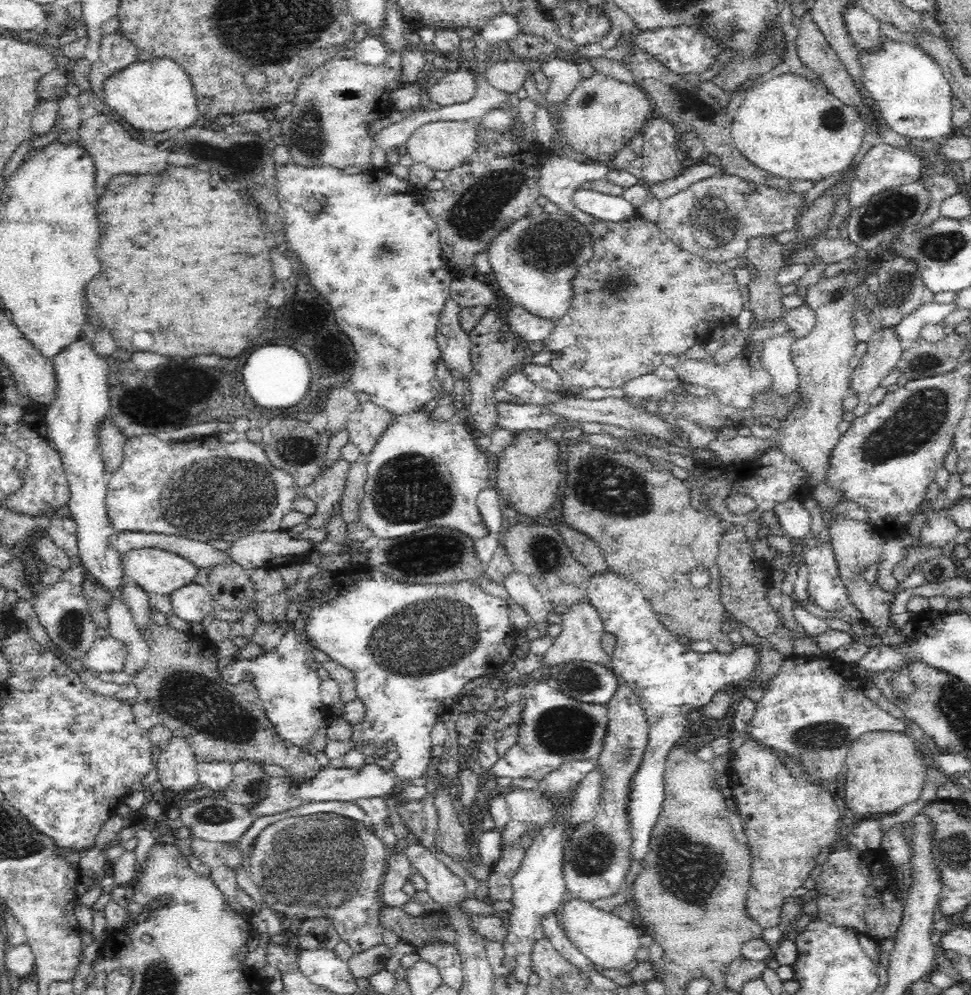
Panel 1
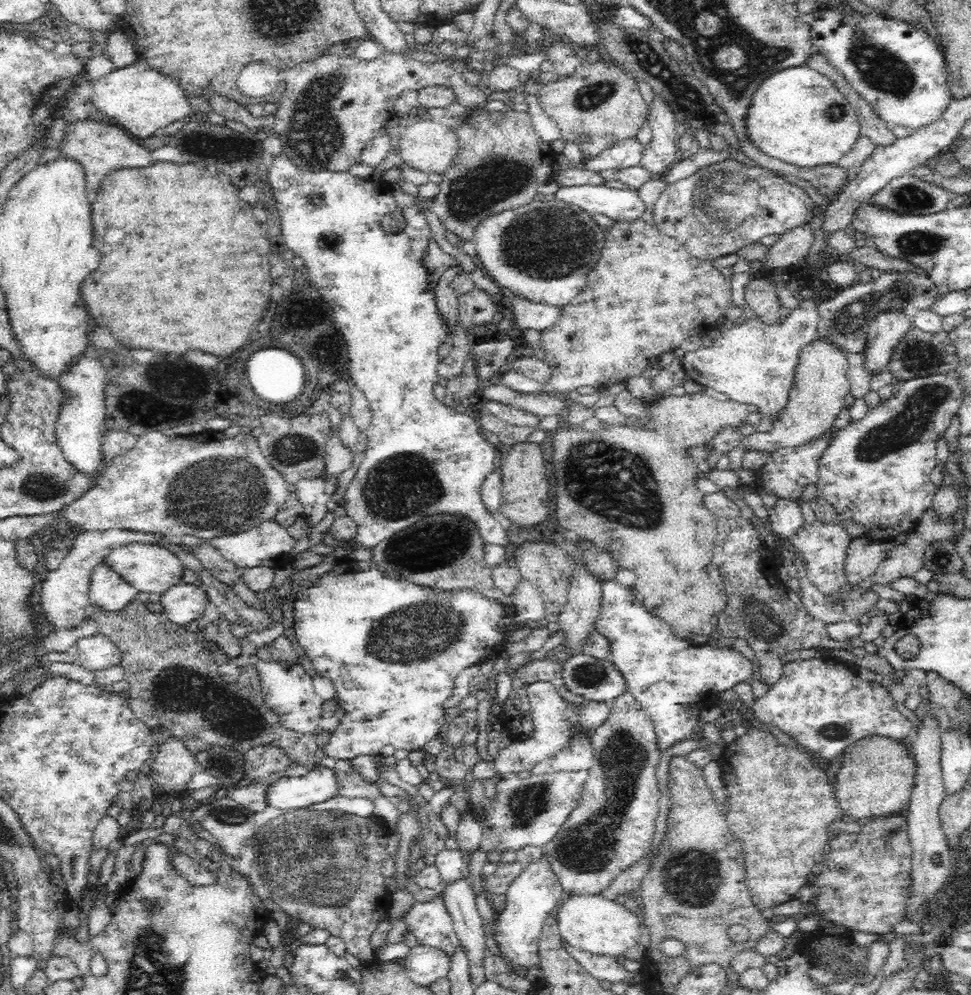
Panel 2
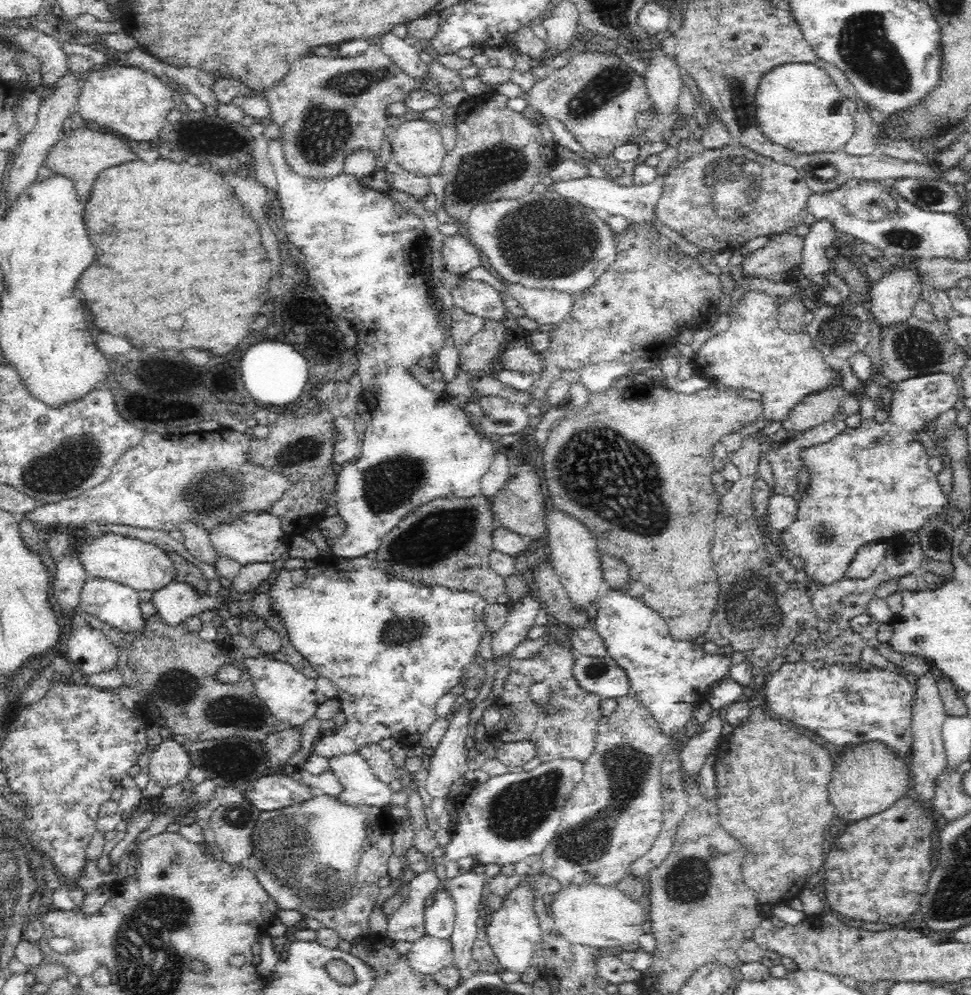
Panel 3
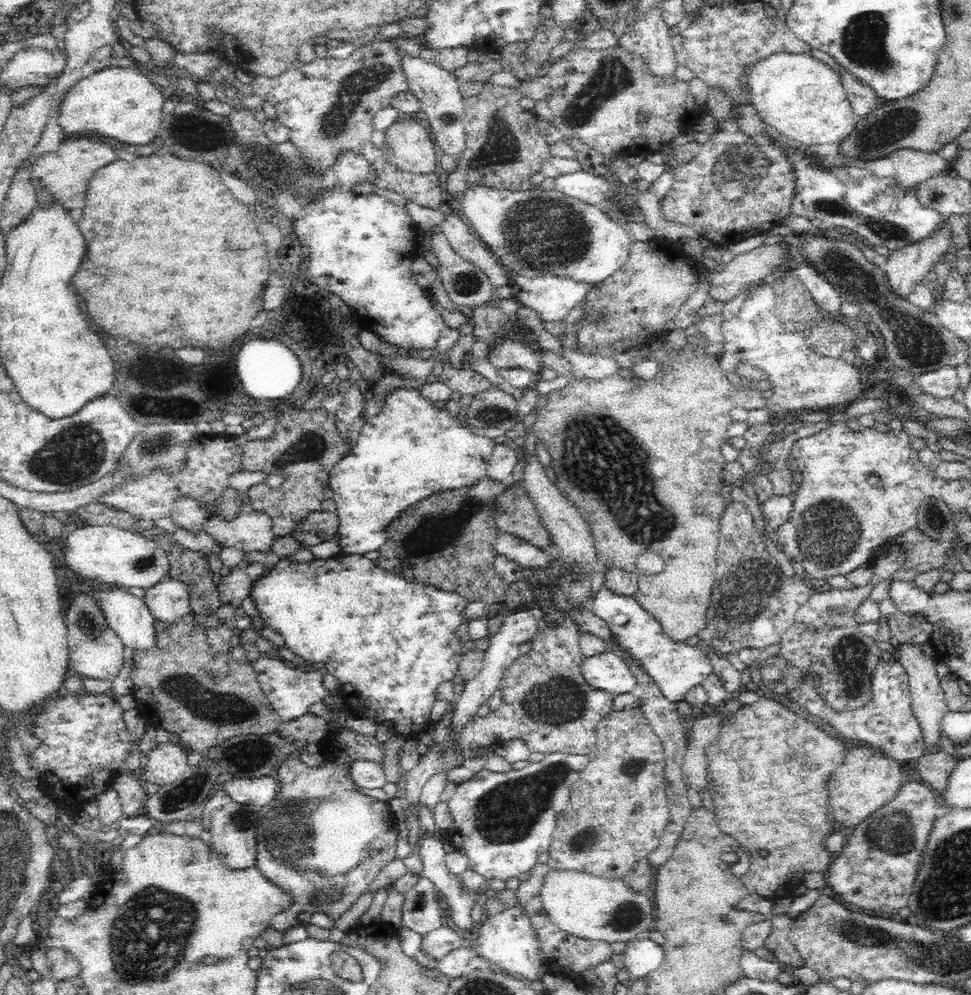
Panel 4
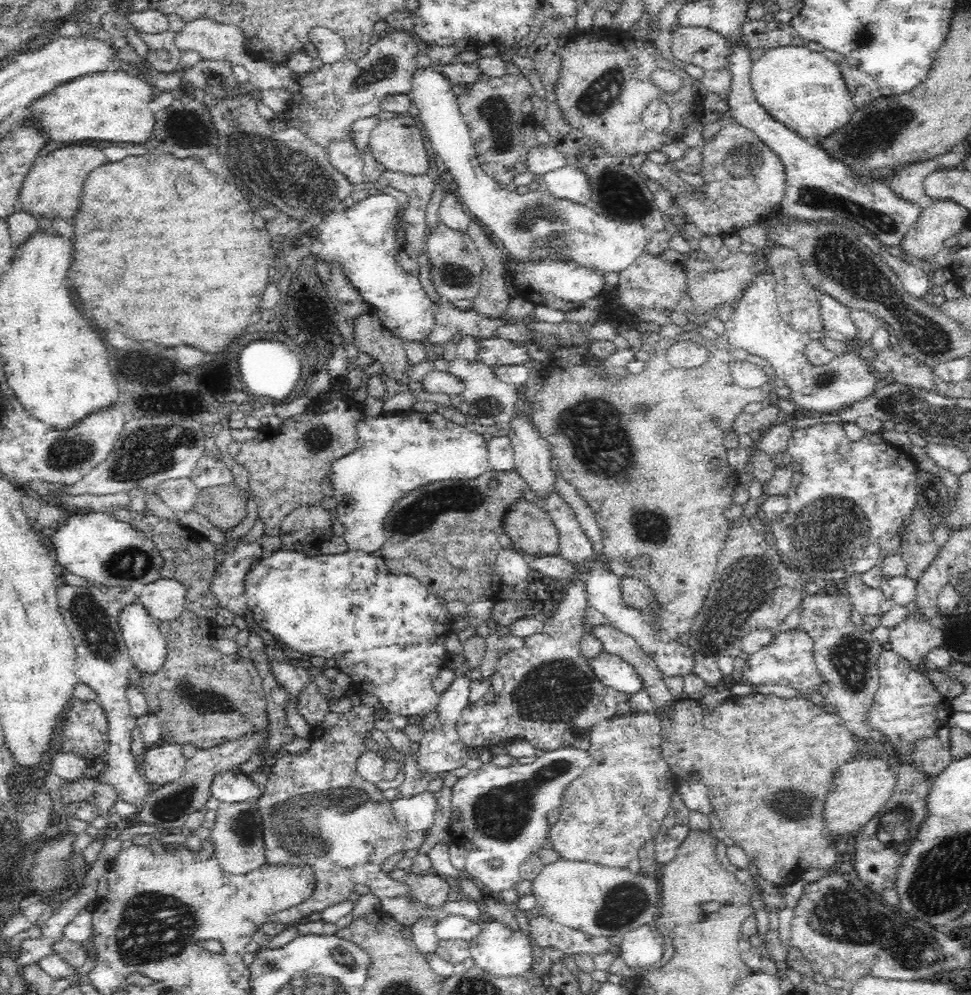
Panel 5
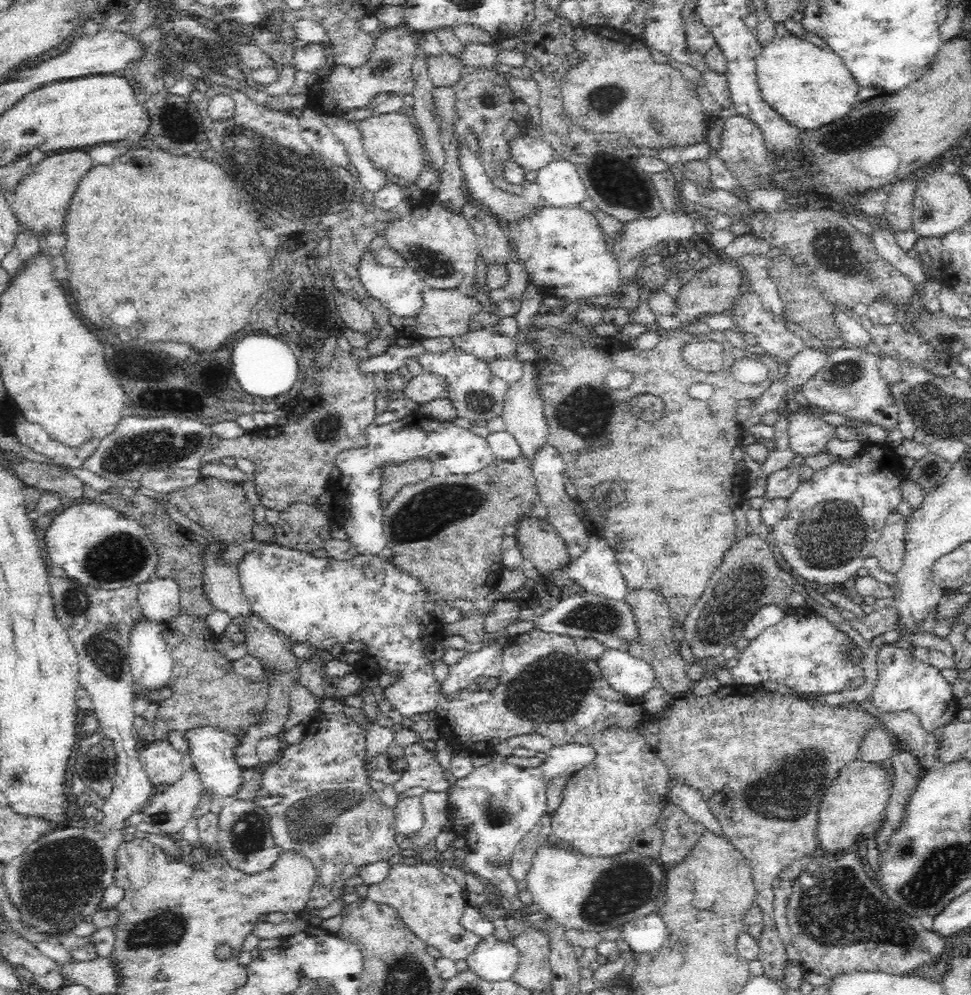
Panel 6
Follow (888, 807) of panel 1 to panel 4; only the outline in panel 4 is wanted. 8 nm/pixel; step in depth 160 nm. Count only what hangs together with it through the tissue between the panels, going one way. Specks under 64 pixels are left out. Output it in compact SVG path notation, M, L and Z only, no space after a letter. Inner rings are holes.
M866 745L851 748L846 753L844 764L833 771L831 776L828 782L830 790L828 806L834 822L840 824L843 832L851 831L875 810L892 800L900 788L900 782L904 782L904 774L900 770L898 761L890 760L890 757L884 758L876 747L866 747Z

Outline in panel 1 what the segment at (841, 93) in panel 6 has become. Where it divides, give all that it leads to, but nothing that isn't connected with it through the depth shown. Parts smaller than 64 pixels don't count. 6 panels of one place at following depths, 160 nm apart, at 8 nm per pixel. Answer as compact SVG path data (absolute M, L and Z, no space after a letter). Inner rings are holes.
M785 71L757 82L733 110L732 137L742 154L785 179L822 180L850 166L864 138L862 117L808 76Z

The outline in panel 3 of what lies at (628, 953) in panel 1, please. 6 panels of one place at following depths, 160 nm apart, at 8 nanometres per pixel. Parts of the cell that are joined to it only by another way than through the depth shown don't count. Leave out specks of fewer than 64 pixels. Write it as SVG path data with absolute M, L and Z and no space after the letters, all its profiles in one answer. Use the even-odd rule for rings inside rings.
M600 883L562 885L547 908L561 936L573 944L602 950L637 943L638 938L645 934L644 926L648 924L646 901L632 900L616 886L607 887Z

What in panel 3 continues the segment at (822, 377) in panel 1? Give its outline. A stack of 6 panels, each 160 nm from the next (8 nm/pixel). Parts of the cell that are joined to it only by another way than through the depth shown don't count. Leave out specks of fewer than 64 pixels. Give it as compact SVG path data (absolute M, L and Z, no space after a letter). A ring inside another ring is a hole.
M839 371L838 384L830 390L804 398L784 422L781 422L784 425L783 428L797 434L808 428L814 428L822 422L832 420L844 396L846 396L846 391L842 387L842 376Z

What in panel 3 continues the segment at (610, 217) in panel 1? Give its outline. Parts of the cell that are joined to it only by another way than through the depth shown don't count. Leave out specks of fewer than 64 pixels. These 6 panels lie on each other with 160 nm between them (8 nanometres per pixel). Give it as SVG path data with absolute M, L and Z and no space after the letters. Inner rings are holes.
M584 175L582 178L564 179L554 184L556 192L560 196L576 201L596 212L596 216L602 221L612 216L621 215L630 225L653 226L657 219L656 204L664 192L664 176L655 176L655 179L648 184L622 186L612 180L605 178L594 178L591 175Z

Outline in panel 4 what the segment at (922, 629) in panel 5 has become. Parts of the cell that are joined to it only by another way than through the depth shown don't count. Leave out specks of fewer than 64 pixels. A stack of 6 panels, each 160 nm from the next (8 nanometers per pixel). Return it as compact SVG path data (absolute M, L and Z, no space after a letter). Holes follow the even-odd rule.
M900 642L895 649L892 649L893 655L898 662L906 669L909 676L910 690L912 693L912 711L922 723L924 729L924 745L928 751L942 750L942 743L940 737L942 734L941 722L944 716L950 715L949 707L945 699L945 692L941 687L941 680L936 673L936 659L930 658L928 654L922 652L922 643L916 642Z

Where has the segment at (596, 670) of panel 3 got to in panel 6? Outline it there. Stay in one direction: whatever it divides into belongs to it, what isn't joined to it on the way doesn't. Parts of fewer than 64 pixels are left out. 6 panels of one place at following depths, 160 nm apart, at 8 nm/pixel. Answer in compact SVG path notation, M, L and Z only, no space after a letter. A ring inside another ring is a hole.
M606 649L597 661L612 690L624 697L640 701L648 690L657 685L652 665L628 651Z

